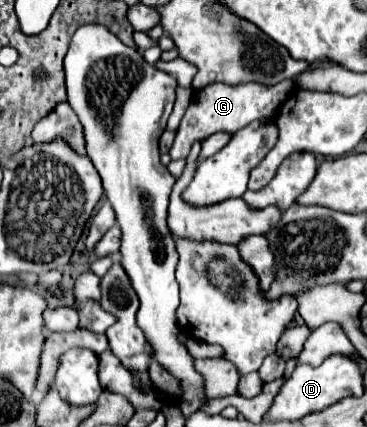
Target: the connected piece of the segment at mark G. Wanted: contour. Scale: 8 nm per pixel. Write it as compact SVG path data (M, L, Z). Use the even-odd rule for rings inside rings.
M283 80L281 84L275 84L275 86L253 84L253 82L251 84L239 84L239 86L227 86L227 84L217 84L217 82L207 84L205 88L201 88L193 94L193 98L187 106L187 112L185 112L177 132L175 132L175 142L169 150L171 160L187 158L193 142L197 142L197 140L201 142L215 132L235 134L237 130L245 128L253 120L277 114L277 110L291 96L291 92L293 92L293 80Z

